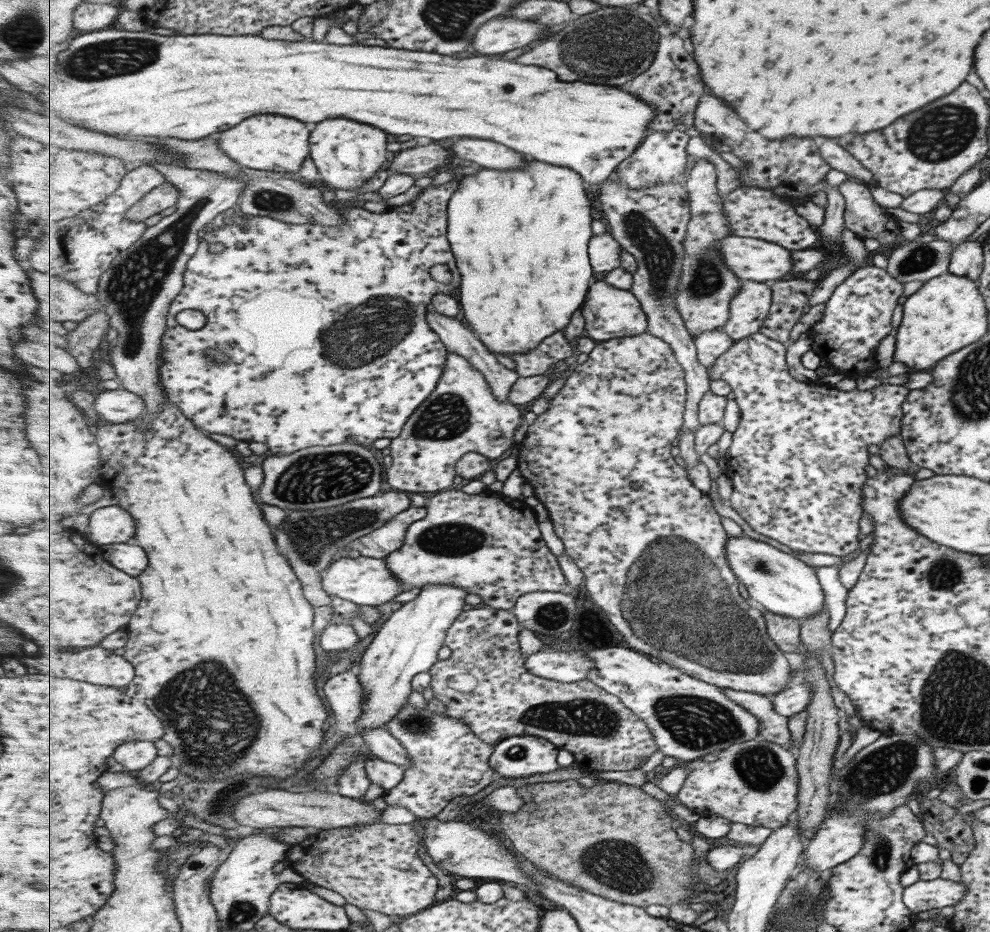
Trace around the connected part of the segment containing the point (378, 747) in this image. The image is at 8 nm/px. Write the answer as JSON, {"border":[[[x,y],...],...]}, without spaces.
{"border":[[[370,728],[362,734],[370,755],[379,757],[387,762],[393,762],[405,768],[411,765],[411,754],[401,742],[392,736],[385,728]]]}

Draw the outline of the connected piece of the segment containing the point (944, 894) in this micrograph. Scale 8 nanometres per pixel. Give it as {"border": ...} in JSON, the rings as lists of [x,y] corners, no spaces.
{"border":[[[939,877],[918,880],[902,887],[903,904],[915,914],[931,908],[953,906],[963,895],[965,895],[965,888],[960,881],[954,882]]]}

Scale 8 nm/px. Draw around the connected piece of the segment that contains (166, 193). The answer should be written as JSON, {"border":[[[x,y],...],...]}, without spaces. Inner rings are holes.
{"border":[[[166,181],[151,193],[141,198],[126,214],[125,219],[130,222],[143,223],[151,216],[167,208],[176,207],[181,192],[173,182]]]}

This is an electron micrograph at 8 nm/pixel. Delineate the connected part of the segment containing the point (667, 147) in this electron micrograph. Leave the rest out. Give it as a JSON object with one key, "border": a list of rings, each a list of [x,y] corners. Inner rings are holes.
{"border":[[[682,129],[650,133],[639,145],[639,150],[635,151],[631,158],[625,159],[610,179],[615,179],[621,185],[627,185],[634,190],[650,188],[657,183],[685,183],[690,174],[690,155],[687,154],[689,138],[689,134],[685,134]]]}

